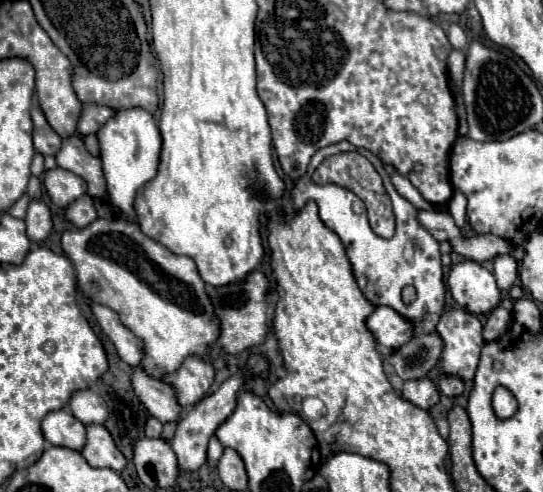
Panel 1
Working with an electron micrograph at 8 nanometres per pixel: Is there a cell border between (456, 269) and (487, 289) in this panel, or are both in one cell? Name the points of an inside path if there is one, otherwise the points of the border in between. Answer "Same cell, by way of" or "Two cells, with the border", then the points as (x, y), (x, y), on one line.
Same cell, by way of (487, 290)

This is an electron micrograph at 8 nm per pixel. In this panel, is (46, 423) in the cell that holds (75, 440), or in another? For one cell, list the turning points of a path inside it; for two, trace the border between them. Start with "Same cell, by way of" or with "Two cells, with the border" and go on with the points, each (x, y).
Same cell, by way of (69, 435), (61, 422)

